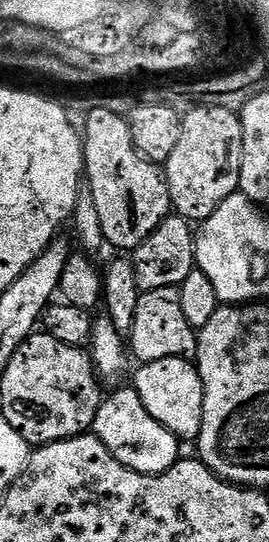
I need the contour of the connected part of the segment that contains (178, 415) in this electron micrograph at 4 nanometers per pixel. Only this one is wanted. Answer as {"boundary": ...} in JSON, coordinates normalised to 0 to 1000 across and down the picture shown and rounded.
{"boundary":[[[621,661],[539,668],[506,690],[498,718],[543,745],[543,760],[602,782],[632,799],[688,817],[725,817],[751,790],[751,738],[758,736],[758,710],[743,688],[725,673],[691,661]]]}

